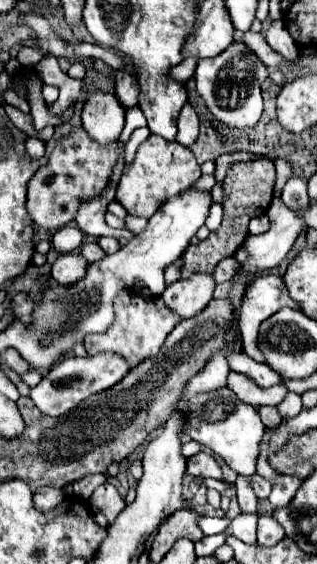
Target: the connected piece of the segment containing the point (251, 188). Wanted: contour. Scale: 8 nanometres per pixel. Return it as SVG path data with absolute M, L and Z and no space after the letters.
M258 157L252 161L238 161L228 167L228 173L224 179L226 199L222 203L222 209L224 209L222 225L214 233L210 233L206 241L202 241L198 247L190 247L182 255L180 279L190 279L196 273L210 273L222 259L232 257L240 249L240 245L244 243L244 239L248 235L248 231L246 231L248 221L256 215L264 215L270 207L274 177L276 177L274 163L268 157Z

